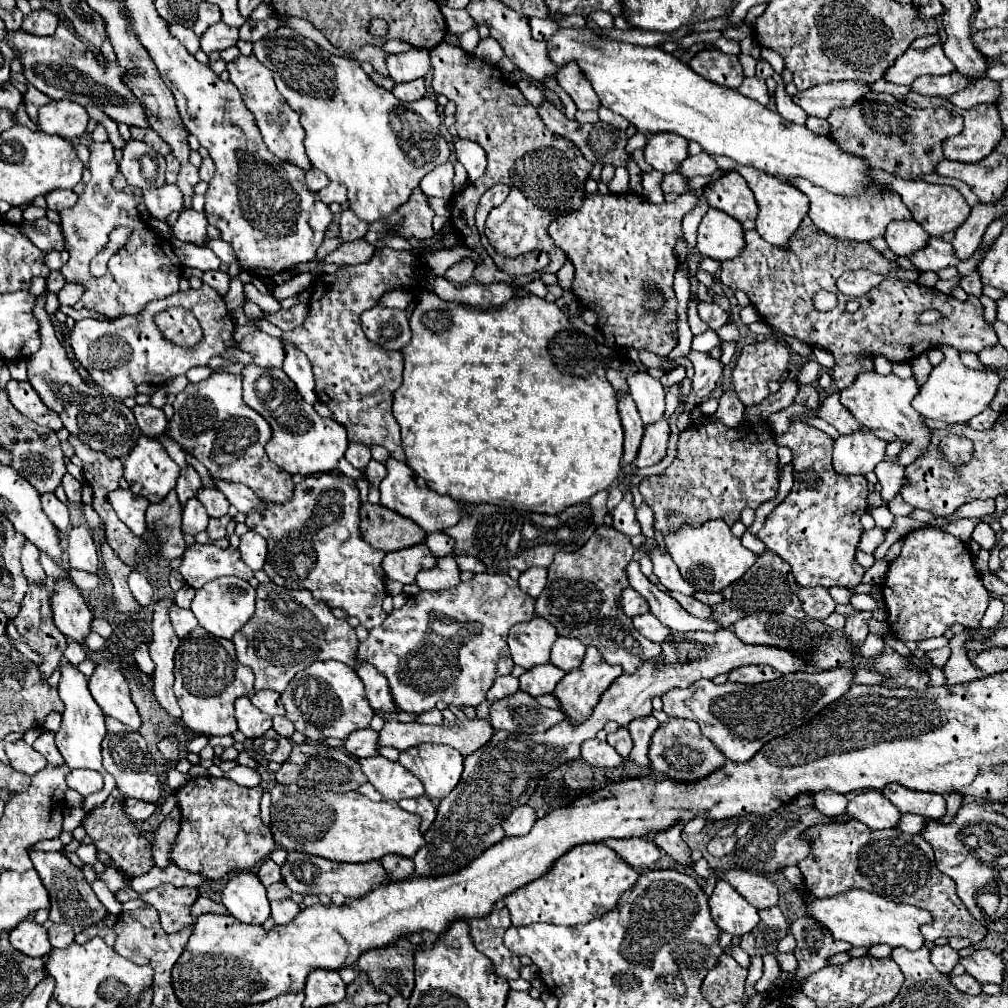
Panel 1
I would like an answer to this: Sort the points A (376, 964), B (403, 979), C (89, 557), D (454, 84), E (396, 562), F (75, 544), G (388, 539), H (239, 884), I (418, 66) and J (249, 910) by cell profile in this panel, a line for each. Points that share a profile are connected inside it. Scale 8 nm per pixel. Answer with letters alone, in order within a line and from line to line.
A B
C F
D
E
G
H J
I

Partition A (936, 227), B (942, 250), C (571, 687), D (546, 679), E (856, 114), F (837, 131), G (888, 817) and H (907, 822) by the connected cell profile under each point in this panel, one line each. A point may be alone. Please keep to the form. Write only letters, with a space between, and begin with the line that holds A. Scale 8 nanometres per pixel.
A
B
C
D
E F
G
H

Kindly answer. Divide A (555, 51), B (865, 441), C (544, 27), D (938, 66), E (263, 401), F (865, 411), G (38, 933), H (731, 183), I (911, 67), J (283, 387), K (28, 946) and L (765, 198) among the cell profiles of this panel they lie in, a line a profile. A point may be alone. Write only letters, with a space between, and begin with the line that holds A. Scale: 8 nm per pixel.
A
B
C
D I
E J
F
G K
H
L

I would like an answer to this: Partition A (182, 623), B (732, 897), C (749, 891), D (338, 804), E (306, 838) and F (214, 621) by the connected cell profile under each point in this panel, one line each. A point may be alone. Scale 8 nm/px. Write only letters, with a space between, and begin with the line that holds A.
A
B
C
D E
F

